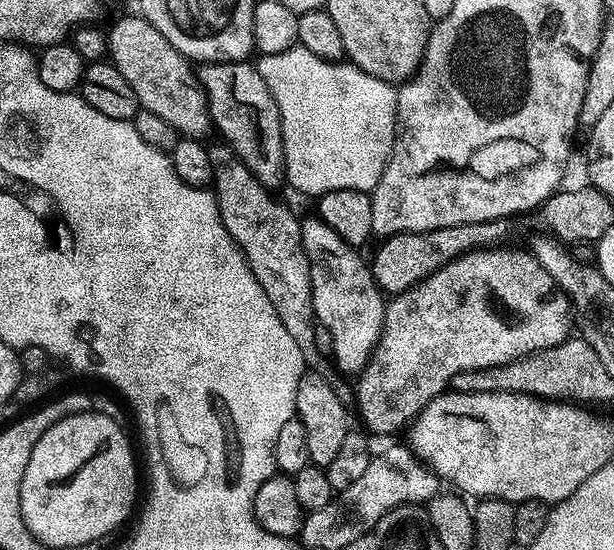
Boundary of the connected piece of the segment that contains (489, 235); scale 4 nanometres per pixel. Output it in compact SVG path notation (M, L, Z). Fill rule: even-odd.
M503 220L494 222L478 222L477 224L461 224L453 228L441 228L430 230L420 234L392 234L384 238L378 244L379 251L375 259L370 259L371 275L375 277L375 283L380 290L394 296L405 292L410 286L422 282L428 275L440 269L445 263L451 262L460 254L466 254L468 250L476 248L492 247L502 243L507 234L508 223Z

